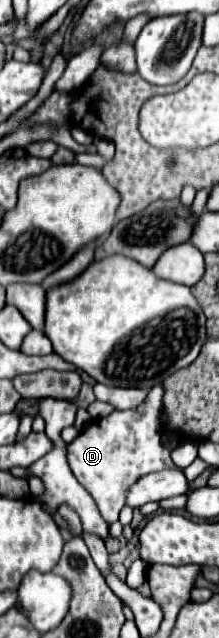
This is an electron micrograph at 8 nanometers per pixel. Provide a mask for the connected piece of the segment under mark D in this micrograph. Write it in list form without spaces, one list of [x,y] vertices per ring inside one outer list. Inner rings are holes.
[[[161,384],[149,390],[145,402],[133,410],[113,410],[107,418],[95,420],[85,432],[81,432],[71,444],[67,444],[67,462],[79,484],[93,496],[103,520],[107,524],[117,522],[119,510],[125,506],[123,496],[127,486],[151,472],[177,468],[169,456],[169,450],[161,444],[162,398]]]

